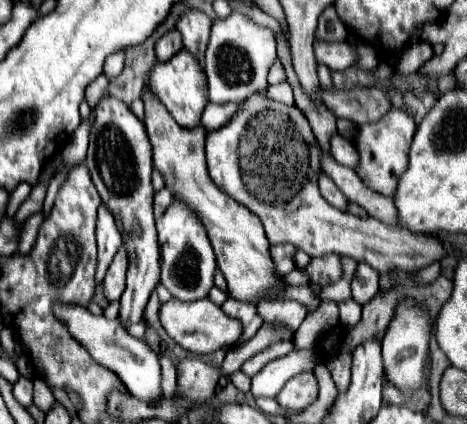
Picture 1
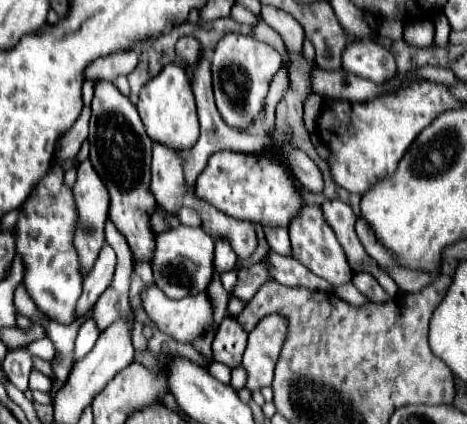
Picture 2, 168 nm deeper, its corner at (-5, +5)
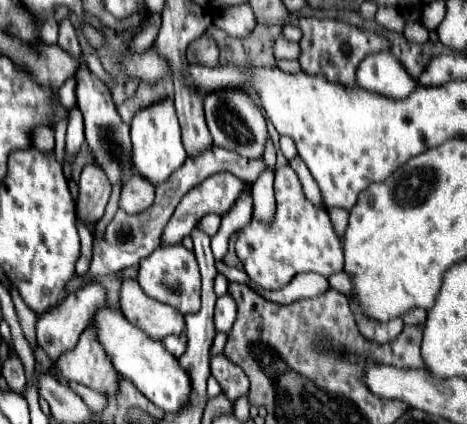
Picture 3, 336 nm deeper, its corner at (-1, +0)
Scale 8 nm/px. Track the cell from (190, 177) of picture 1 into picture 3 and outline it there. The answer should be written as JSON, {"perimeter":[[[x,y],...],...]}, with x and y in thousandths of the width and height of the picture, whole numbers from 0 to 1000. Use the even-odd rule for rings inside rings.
{"perimeter":[[[285,415],[263,443],[255,486],[276,505],[310,500],[328,481],[328,462],[332,462],[328,434],[319,434],[319,425],[302,425],[302,415]]]}

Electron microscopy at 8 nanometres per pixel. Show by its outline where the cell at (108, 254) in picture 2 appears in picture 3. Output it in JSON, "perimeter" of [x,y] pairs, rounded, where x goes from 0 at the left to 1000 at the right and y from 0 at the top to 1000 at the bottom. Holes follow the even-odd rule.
{"perimeter":[[[191,665],[191,670],[173,675],[169,684],[152,689],[113,731],[84,745],[84,755],[79,755],[79,807],[109,840],[109,849],[122,849],[131,840],[131,830],[139,830],[165,811],[173,778],[191,764],[191,755],[199,750],[208,726],[225,722],[225,698],[229,698],[229,684],[216,665]]]}

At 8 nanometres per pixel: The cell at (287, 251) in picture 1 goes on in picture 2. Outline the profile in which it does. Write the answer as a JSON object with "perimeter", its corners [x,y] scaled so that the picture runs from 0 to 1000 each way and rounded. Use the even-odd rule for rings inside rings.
{"perimeter":[[[563,616],[550,625],[537,625],[537,630],[516,630],[507,649],[512,649],[512,658],[507,658],[507,672],[499,677],[495,696],[516,710],[533,710],[550,691],[550,677],[559,677],[567,663],[576,663],[576,653],[567,649]]]}

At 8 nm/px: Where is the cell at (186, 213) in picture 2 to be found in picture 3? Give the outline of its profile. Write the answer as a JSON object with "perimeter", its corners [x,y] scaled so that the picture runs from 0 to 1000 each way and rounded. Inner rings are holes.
{"perimeter":[[[443,505],[426,519],[422,538],[430,538],[430,547],[439,547],[443,557],[456,557],[469,542],[469,524],[473,524],[473,514],[465,505]]]}

